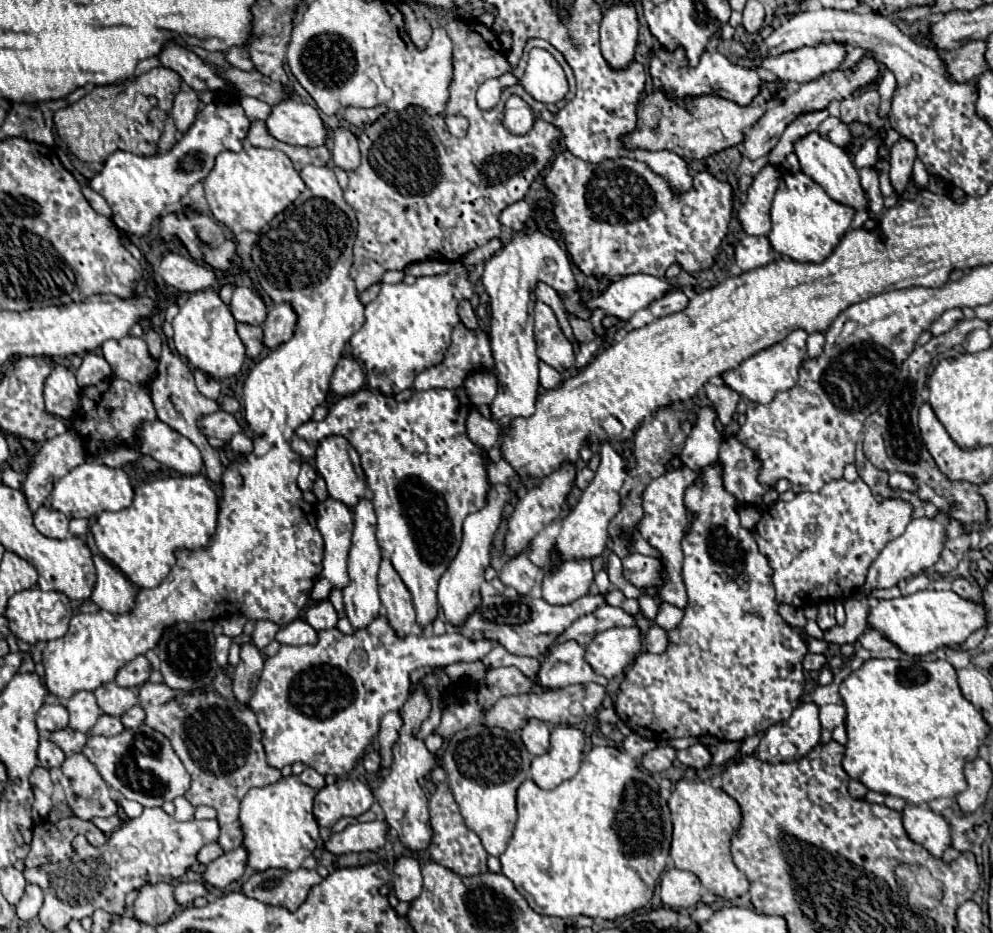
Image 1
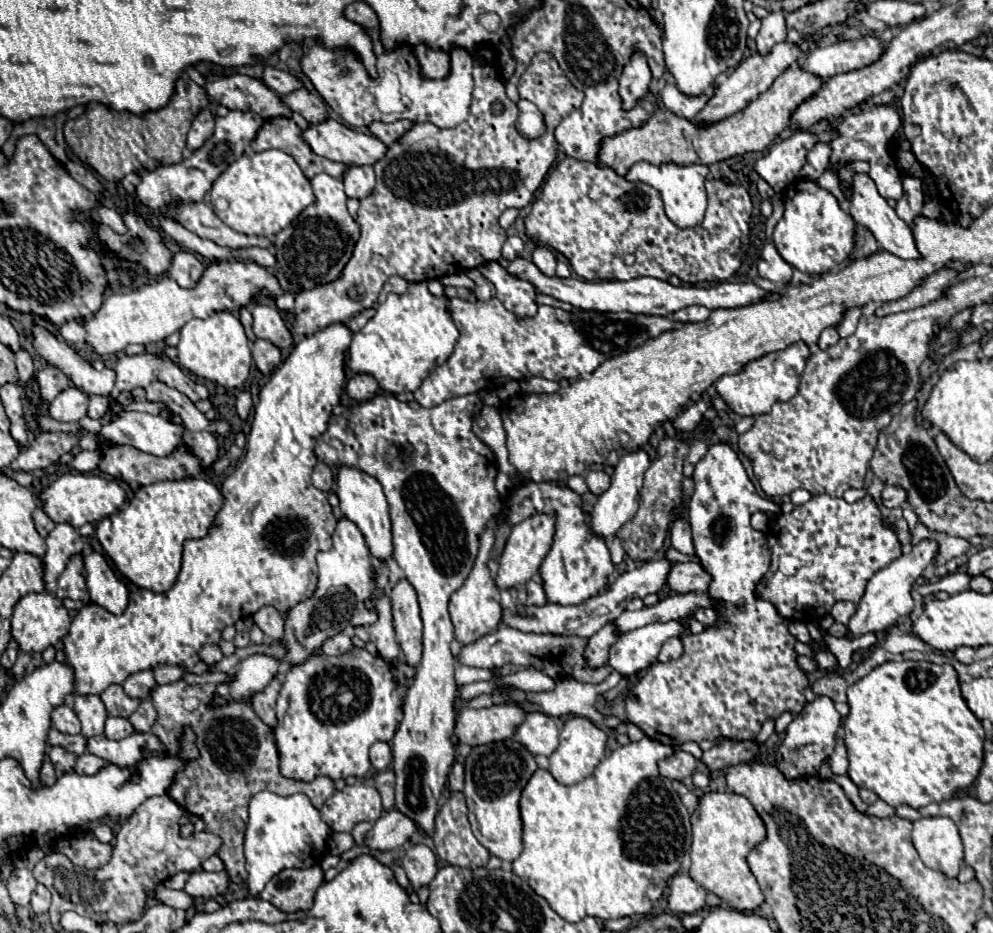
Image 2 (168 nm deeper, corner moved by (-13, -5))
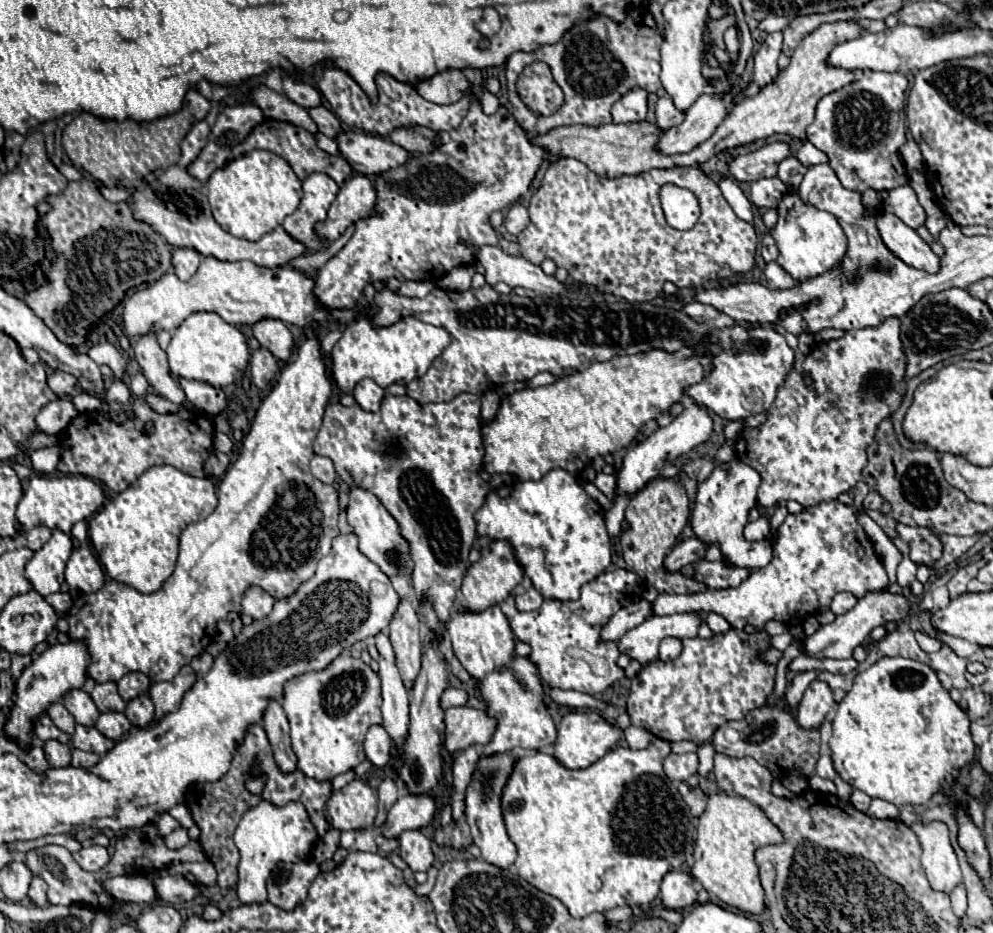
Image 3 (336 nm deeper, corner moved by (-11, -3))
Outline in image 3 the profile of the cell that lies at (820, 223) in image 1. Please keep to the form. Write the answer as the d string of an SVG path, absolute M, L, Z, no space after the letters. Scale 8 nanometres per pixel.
M790 191L780 201L778 223L774 229L770 229L770 235L774 237L776 247L780 251L776 263L800 281L826 273L834 267L834 263L842 261L848 251L848 239L836 217L804 203L796 191Z

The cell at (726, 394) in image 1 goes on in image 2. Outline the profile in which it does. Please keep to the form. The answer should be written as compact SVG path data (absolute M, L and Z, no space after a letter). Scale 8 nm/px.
M700 399L700 401L696 401L690 409L686 409L684 413L680 413L680 415L672 421L672 425L674 425L678 431L682 431L682 433L694 433L696 427L698 427L698 419L702 419L702 413L704 413L708 407L710 407L708 399Z

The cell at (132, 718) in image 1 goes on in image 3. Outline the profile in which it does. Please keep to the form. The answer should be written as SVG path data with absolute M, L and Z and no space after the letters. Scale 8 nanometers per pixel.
M138 695L128 703L124 715L130 719L134 727L148 727L154 719L154 703L148 695Z

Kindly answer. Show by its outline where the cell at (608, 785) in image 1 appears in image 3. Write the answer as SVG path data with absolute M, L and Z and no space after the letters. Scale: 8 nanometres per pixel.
M654 737L646 749L616 747L594 765L578 771L558 765L552 755L540 751L518 759L502 793L506 831L518 847L518 859L514 863L518 875L542 893L560 899L572 917L586 917L594 911L604 913L634 903L652 903L660 893L664 875L684 863L686 835L690 835L696 825L678 789L662 771L662 761L670 751L668 741Z

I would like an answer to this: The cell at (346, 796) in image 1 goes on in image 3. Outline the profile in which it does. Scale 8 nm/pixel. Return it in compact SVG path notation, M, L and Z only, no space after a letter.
M354 779L340 791L334 791L326 803L330 825L338 831L366 829L374 825L378 797L370 785Z

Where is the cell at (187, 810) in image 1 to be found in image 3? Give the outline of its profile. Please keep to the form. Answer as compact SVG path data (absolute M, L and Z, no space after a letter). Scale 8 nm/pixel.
M184 827L174 829L174 831L166 837L166 845L168 845L170 849L180 849L180 847L184 847L188 841L190 841L190 837L188 837L188 831L186 831Z

